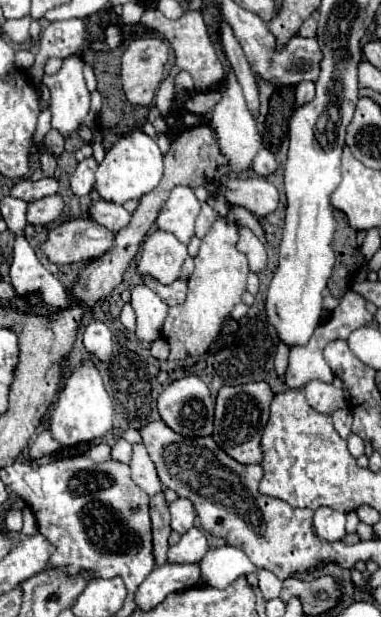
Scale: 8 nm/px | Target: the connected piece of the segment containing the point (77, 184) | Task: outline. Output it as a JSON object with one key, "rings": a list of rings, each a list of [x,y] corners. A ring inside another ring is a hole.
{"rings":[[[92,156],[78,164],[76,172],[70,178],[70,186],[72,186],[74,194],[84,196],[94,188],[94,172],[96,172],[96,168],[98,168],[98,164],[96,164],[96,160]]]}

